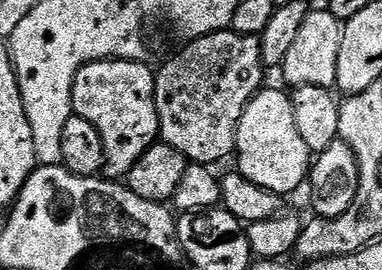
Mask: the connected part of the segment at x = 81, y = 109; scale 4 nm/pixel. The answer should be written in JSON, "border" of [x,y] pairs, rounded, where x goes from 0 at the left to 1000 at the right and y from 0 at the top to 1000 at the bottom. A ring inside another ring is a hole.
{"border":[[[249,222],[243,237],[215,244],[194,289],[188,407],[196,426],[225,437],[236,467],[267,496],[267,541],[277,556],[270,648],[280,663],[312,670],[332,656],[335,633],[382,570],[382,556],[411,530],[419,500],[414,467],[414,393],[408,389],[408,267],[385,252],[385,233],[364,222]]]}

